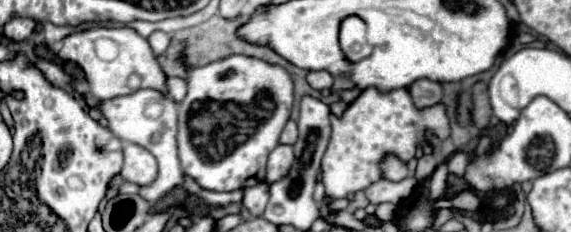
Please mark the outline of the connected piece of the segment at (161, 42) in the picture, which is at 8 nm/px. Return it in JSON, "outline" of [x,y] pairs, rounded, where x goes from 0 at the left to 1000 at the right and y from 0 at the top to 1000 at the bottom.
{"outline":[[[270,134],[270,142],[259,159],[259,185],[263,185],[266,220],[270,220],[273,237],[280,237],[280,228],[287,228],[287,220],[294,211],[298,159],[294,159],[294,142],[287,142],[287,134]]]}

